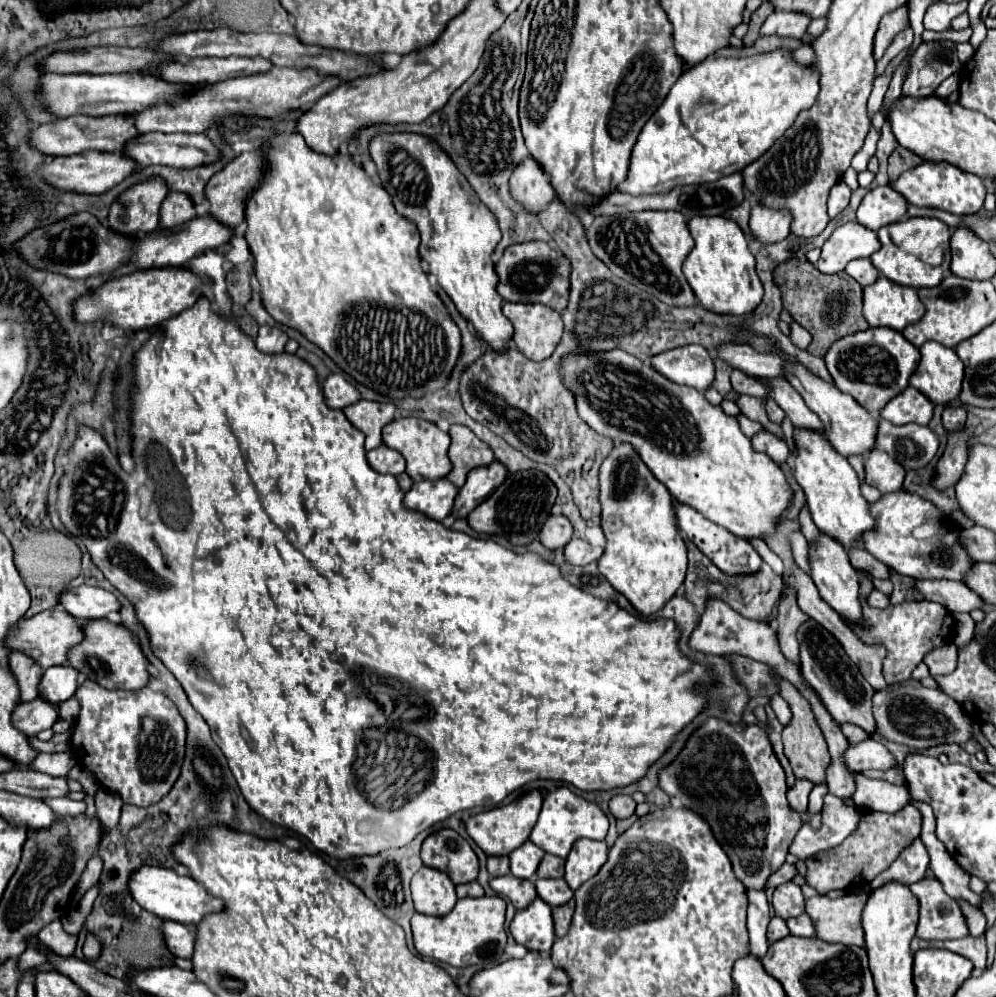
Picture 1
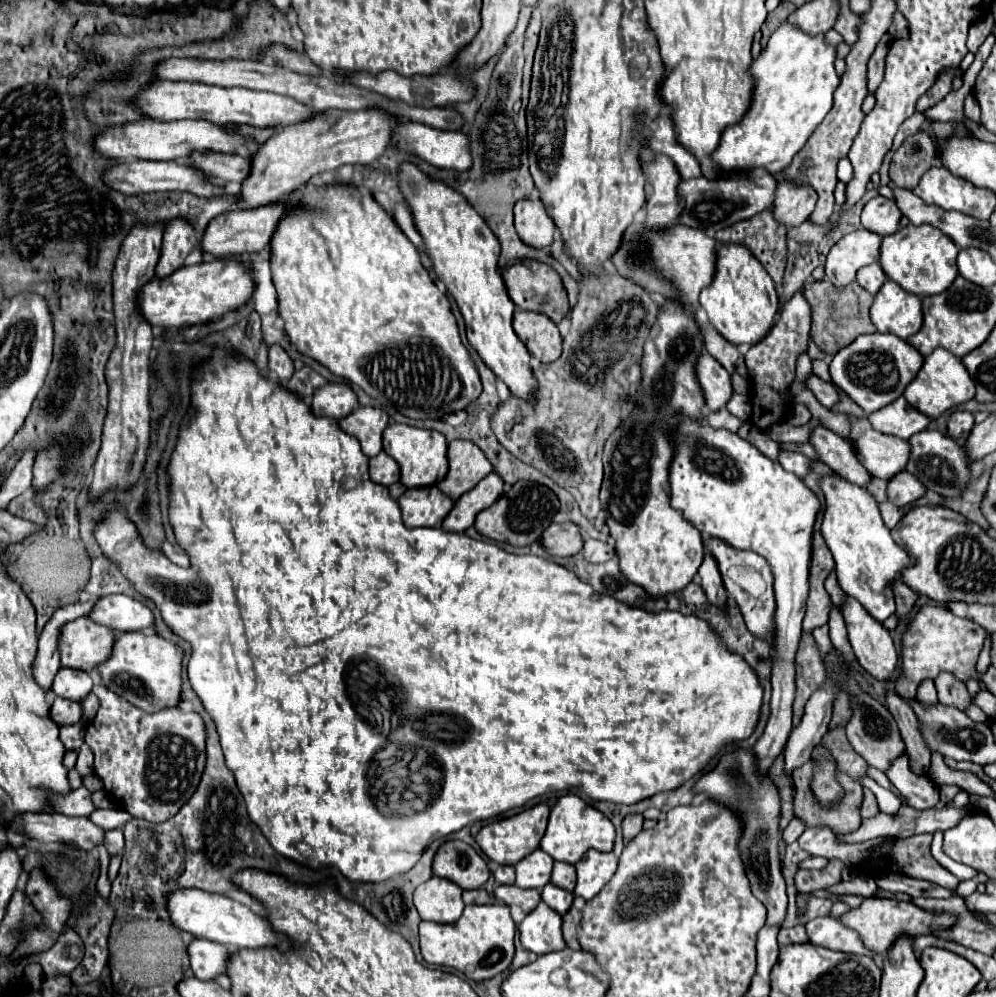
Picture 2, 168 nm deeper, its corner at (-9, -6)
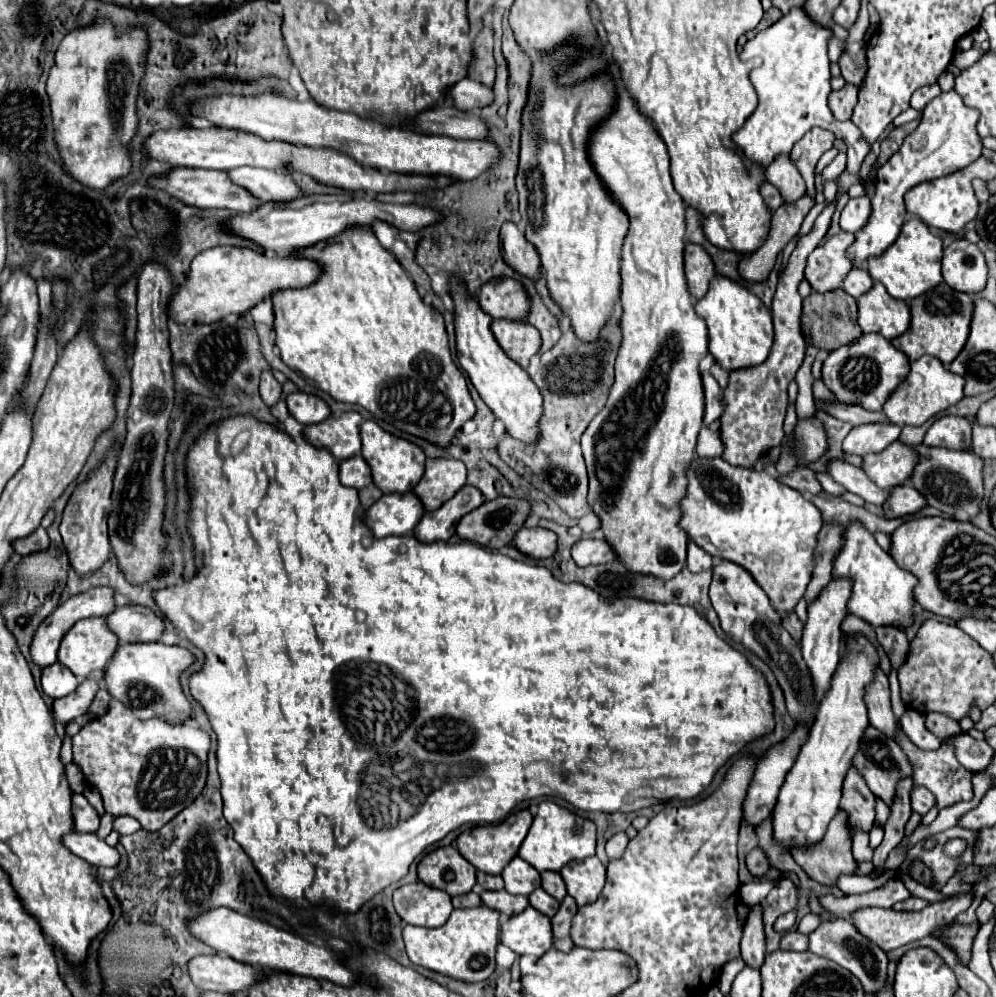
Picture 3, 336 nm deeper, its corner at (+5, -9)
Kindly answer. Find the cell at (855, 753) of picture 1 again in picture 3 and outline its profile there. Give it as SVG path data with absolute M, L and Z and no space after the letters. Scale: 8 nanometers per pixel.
M915 786L915 788L913 788L911 808L913 808L915 812L919 812L921 816L925 816L935 804L937 804L937 800L935 800L935 796L933 796L927 788L921 788L921 786Z

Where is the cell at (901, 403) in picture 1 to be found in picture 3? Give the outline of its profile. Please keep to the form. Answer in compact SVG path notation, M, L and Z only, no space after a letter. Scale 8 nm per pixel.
M891 422L889 424L855 426L843 440L843 452L857 454L857 456L877 454L883 448L887 448L887 444L895 442L899 438L899 432L901 432L901 428Z

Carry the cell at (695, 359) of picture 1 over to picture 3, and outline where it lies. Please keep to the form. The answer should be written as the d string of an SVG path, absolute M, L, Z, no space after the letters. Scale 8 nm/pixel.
M703 372L703 386L705 386L705 424L719 420L723 414L723 388L717 384L717 380Z

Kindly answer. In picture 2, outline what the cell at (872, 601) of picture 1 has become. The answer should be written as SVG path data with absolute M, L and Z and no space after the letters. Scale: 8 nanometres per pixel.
M839 473L821 477L819 485L825 493L821 535L837 563L839 585L847 595L855 597L871 617L885 621L895 611L891 581L895 581L913 559L891 539L891 533L879 515L877 501L865 487L847 481Z

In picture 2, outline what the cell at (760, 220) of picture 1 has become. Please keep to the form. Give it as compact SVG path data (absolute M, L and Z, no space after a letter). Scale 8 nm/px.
M787 181L777 183L773 217L785 227L799 227L815 207L815 193L807 187L787 185Z

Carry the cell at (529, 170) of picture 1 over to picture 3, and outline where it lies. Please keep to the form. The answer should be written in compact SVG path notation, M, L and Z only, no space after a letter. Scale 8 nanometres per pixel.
M505 224L501 228L501 242L503 242L503 260L521 276L537 282L543 272L539 266L537 250L525 240L525 234L519 230L517 224Z

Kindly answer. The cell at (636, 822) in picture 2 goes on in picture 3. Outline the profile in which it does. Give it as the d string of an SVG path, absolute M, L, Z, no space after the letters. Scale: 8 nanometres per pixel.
M625 832L615 834L615 836L607 842L607 856L609 856L609 858L621 858L623 852L625 852L625 848L627 848L627 842L629 842L629 838L627 838Z

